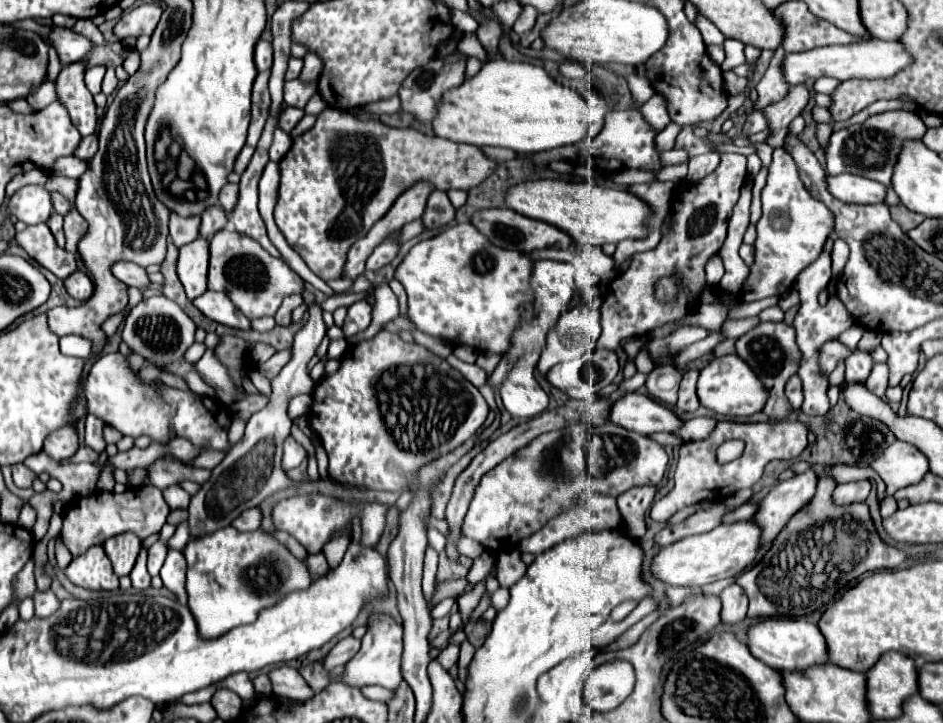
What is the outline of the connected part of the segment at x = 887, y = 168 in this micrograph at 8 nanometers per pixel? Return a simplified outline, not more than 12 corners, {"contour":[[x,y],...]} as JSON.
{"contour":[[888,111],[832,133],[830,175],[890,185],[904,139],[920,139],[916,113]]}

